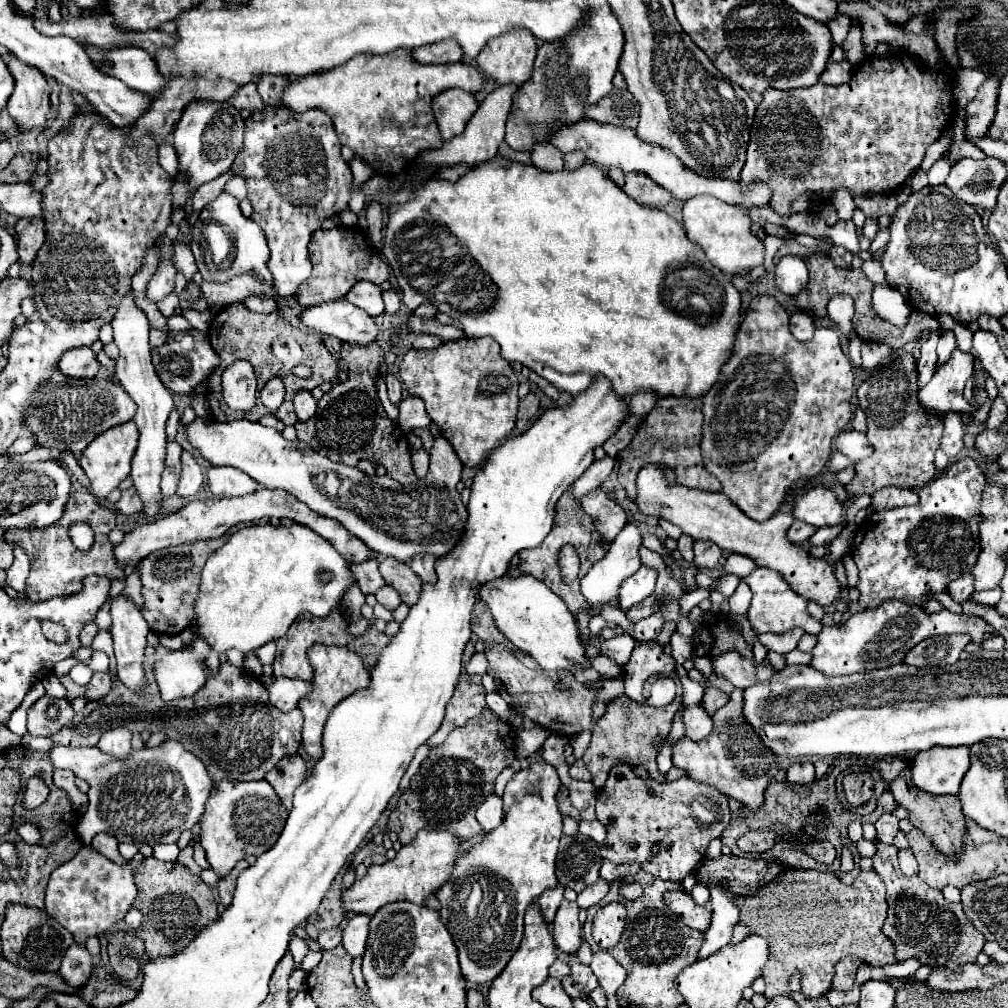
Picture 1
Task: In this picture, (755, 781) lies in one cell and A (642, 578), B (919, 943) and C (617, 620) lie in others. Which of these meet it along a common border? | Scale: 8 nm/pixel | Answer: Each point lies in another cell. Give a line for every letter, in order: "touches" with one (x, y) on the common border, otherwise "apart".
A: apart
B: apart
C: apart

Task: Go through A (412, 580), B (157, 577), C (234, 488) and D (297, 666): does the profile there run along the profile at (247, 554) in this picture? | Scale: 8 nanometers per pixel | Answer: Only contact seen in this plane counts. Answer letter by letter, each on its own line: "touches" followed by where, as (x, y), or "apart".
A: apart
B: touches (199, 585)
C: apart
D: touches (324, 616)

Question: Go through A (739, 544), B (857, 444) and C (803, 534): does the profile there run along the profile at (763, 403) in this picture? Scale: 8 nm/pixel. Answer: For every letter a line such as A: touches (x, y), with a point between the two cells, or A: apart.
A: touches (744, 512)
B: touches (835, 437)
C: apart

